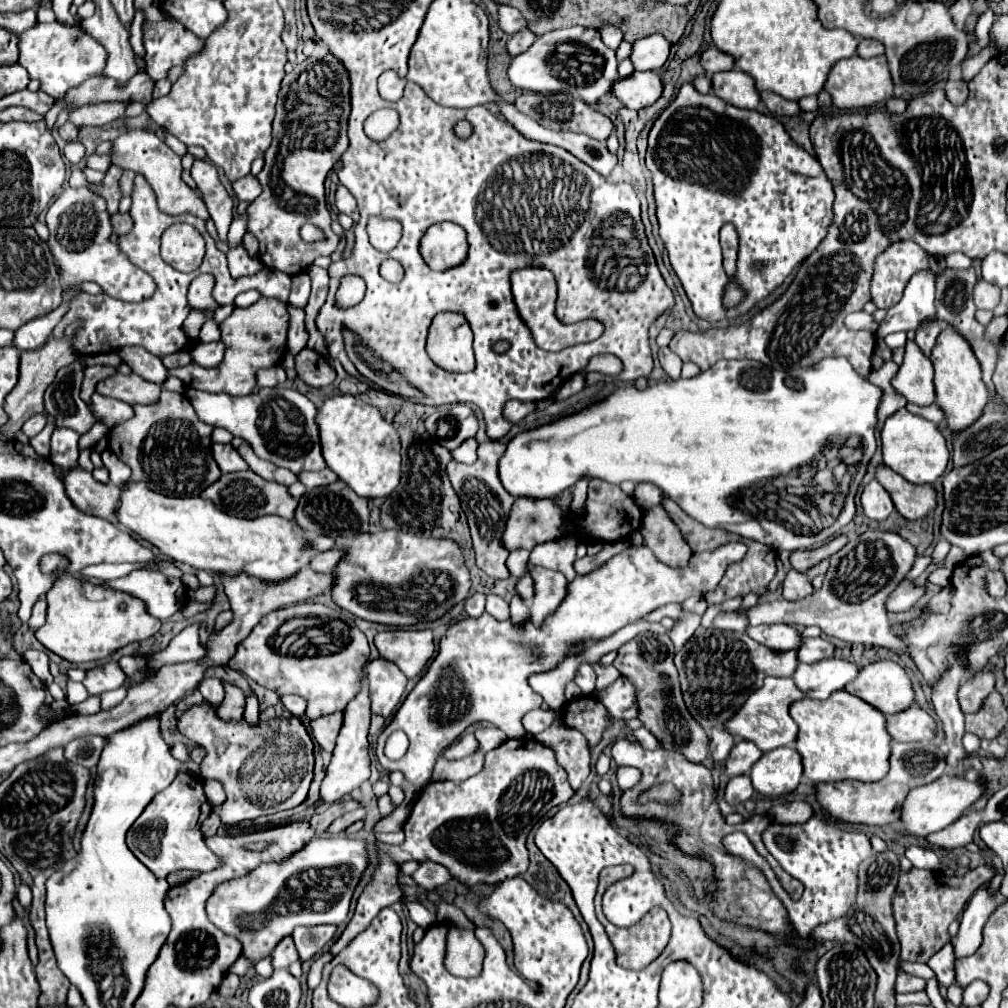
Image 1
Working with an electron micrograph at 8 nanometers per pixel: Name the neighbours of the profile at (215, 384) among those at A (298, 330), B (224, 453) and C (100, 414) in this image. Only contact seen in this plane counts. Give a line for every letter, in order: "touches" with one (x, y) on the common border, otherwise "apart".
A: touches (288, 327)
B: apart
C: apart

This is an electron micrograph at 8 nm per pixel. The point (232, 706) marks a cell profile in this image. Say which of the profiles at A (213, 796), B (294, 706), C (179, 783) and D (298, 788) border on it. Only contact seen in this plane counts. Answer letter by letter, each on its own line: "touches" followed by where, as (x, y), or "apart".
A: apart
B: apart
C: apart
D: touches (225, 720)

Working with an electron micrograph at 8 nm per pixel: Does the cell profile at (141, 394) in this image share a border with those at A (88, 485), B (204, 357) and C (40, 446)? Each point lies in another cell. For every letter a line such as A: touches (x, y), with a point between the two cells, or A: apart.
A: apart
B: apart
C: apart

